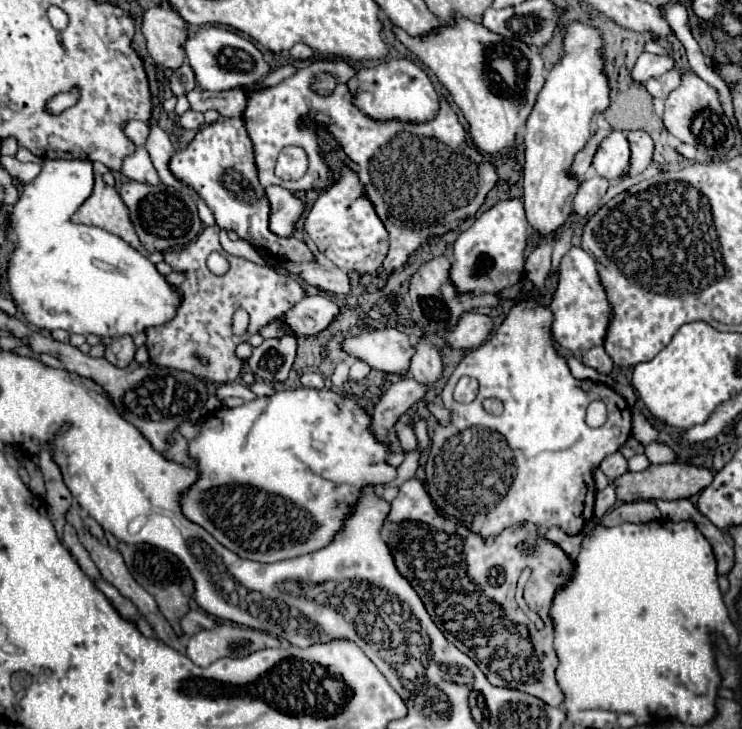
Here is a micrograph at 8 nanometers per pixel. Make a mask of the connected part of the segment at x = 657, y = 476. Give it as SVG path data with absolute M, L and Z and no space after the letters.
M662 463L662 465L650 465L644 471L638 473L626 473L618 481L614 481L618 499L620 501L656 501L656 499L692 499L694 495L700 495L714 479L714 471L706 467L696 467L692 463Z

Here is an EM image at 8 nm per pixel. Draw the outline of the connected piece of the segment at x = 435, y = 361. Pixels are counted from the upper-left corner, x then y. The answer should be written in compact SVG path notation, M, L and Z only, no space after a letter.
M422 335L416 343L416 353L412 355L408 373L416 379L416 381L424 381L424 383L434 383L436 379L440 379L442 375L442 359L438 349L432 345L428 335Z

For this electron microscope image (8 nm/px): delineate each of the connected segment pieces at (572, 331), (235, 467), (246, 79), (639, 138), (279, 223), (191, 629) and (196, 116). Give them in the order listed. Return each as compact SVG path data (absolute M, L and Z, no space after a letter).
M574 245L562 257L560 277L554 291L554 299L550 301L550 311L554 315L550 333L562 349L574 355L584 355L594 345L604 343L604 333L612 317L612 307L608 305L608 301L604 301L604 289L600 289L600 277L596 277L594 257L580 245Z
M308 387L286 389L286 391L274 393L272 397L258 397L240 407L232 407L232 409L220 407L220 409L212 411L200 423L198 435L188 441L188 457L192 457L196 461L196 469L198 469L200 477L180 497L182 515L188 521L204 527L220 545L224 545L226 549L230 549L232 553L236 553L242 559L274 563L274 561L298 557L304 553L312 553L312 549L322 549L324 545L328 545L328 541L332 541L332 533L336 533L336 529L340 529L340 505L344 505L344 501L352 501L352 493L356 493L356 489L360 489L360 485L376 485L378 487L396 477L396 469L390 467L384 459L388 455L388 445L386 443L380 445L372 437L372 433L368 433L368 421L370 421L370 415L366 415L366 411L356 403L354 397L342 397L330 389L308 389Z
M220 25L200 27L192 35L188 35L188 39L182 43L182 49L194 71L198 87L206 91L226 91L226 89L248 91L246 85L258 83L270 73L268 63L264 61L262 53L256 49L252 41Z
M628 131L626 137L628 137L628 143L630 143L630 167L618 181L642 173L648 167L648 163L652 161L652 151L654 151L654 141L648 133Z
M280 185L266 187L266 197L270 203L268 229L278 237L288 237L294 231L294 223L304 211L304 203Z
M188 611L182 619L180 619L180 627L182 627L182 637L190 637L194 635L196 631L200 631L202 627L212 627L216 625L216 621L206 615L204 611Z
M186 111L184 115L180 115L180 127L182 127L182 129L200 129L202 125L204 125L202 113Z

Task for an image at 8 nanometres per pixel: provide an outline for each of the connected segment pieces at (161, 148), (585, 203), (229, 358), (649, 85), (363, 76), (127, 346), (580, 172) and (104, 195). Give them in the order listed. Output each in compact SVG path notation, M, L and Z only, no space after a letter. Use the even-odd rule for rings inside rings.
M148 123L150 127L150 135L146 139L146 151L150 153L150 159L152 159L152 165L160 177L160 181L164 185L170 185L170 187L180 187L180 189L188 189L186 185L180 185L180 181L176 181L172 177L172 173L168 173L168 157L172 157L172 141L168 137L168 133L158 125L158 123Z
M600 175L584 179L578 187L578 193L576 193L574 201L572 201L574 213L580 215L580 217L586 217L588 213L592 213L608 187L610 187L608 179L604 179Z
M216 225L206 227L186 249L164 253L164 261L172 267L172 271L186 273L186 279L176 287L180 293L180 307L176 311L176 317L164 325L146 329L146 347L150 359L160 367L186 371L214 383L236 381L242 371L242 361L234 355L236 345L248 341L248 337L266 323L280 319L296 301L306 295L302 285L290 273L276 273L276 269L270 265L256 265L248 259L226 253L220 247ZM212 251L222 253L230 263L228 273L222 277L206 269L206 257ZM236 309L246 309L250 315L250 327L244 335L234 335L232 331L232 315ZM202 357L208 359L206 367L200 363Z
M672 69L672 71L668 71L668 73L660 75L660 77L648 79L648 81L646 81L646 89L648 89L648 93L650 93L652 97L666 99L668 93L670 93L672 89L676 89L676 85L680 85L680 77L682 77L680 71Z
M390 59L374 67L362 67L348 81L352 103L368 117L376 121L408 121L408 123L426 123L432 121L440 109L438 93L434 91L432 81L416 63L408 59Z
M116 337L110 341L110 345L106 343L106 361L110 361L116 367L126 367L134 361L134 353L136 353L136 345L132 341L132 337Z
M600 123L598 131L596 131L596 133L588 139L588 143L574 155L574 161L572 161L572 167L568 169L568 175L576 177L576 179L582 179L582 177L586 175L586 171L588 171L588 167L590 167L590 161L592 161L596 149L598 149L600 141L602 141L610 131L612 131L612 129L610 129L608 123L604 123L604 125Z
M96 173L96 177L94 177L92 195L80 205L80 209L74 213L72 221L106 229L106 231L118 235L120 239L124 239L134 249L144 251L140 241L136 241L132 223L128 221L128 207L120 199L118 191L114 187L108 187L102 181L100 173Z

